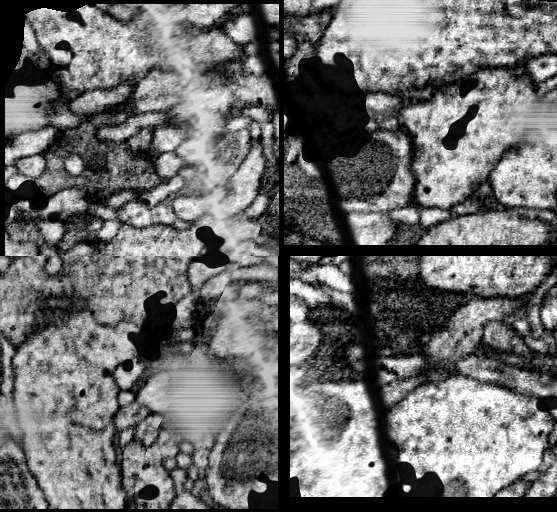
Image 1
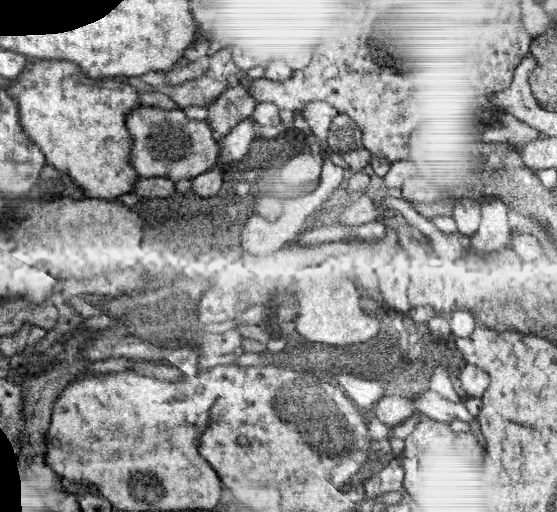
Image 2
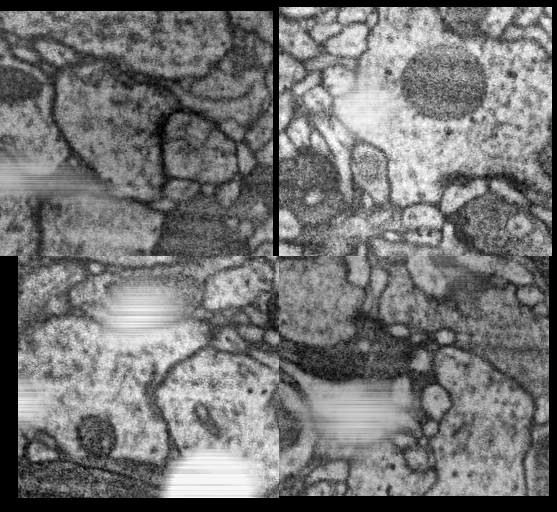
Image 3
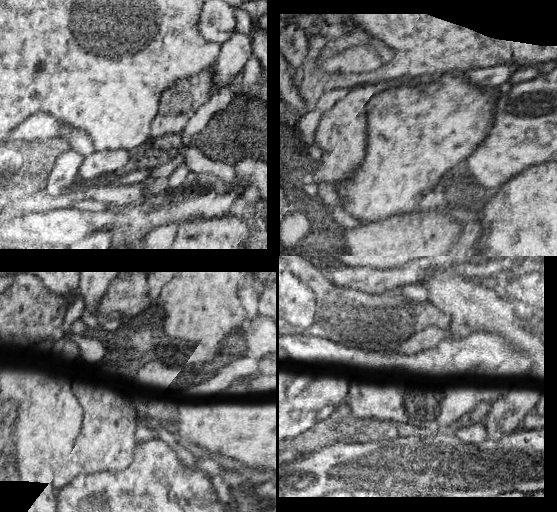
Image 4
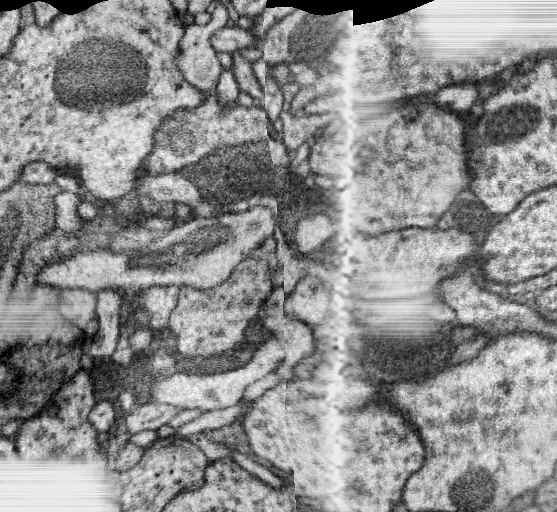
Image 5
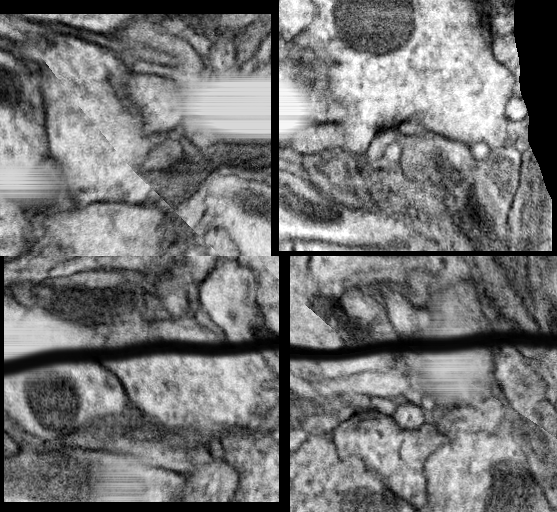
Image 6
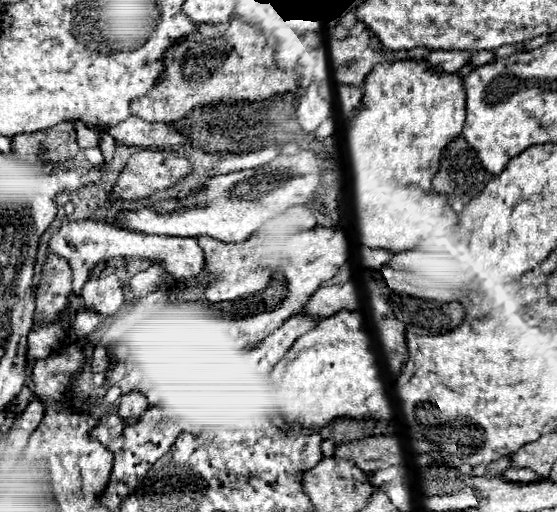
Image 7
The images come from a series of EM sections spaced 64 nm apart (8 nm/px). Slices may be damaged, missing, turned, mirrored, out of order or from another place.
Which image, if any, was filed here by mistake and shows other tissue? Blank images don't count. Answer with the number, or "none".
none

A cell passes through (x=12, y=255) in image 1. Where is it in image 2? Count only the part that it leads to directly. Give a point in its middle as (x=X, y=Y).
(x=528, y=248)

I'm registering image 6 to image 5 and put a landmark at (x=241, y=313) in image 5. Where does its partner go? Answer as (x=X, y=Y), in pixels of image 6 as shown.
(x=264, y=295)

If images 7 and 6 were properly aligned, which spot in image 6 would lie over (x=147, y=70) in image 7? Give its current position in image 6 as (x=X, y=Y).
(x=345, y=70)

